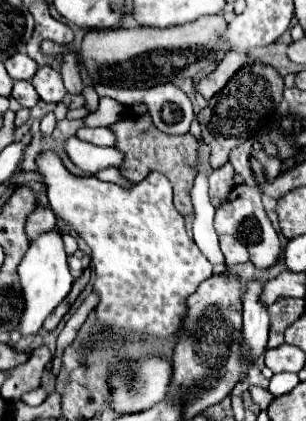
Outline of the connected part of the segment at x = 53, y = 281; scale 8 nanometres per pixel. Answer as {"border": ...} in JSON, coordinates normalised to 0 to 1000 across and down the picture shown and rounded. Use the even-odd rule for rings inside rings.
{"border":[[[183,539],[170,549],[150,549],[98,577],[98,591],[85,596],[78,615],[59,629],[59,653],[72,667],[72,691],[78,691],[78,715],[85,715],[85,734],[72,743],[72,762],[65,762],[59,786],[72,791],[72,800],[85,800],[85,796],[111,796],[131,786],[144,758],[229,696],[229,682],[242,672],[242,663],[222,644],[222,625],[216,625],[203,544]]]}

